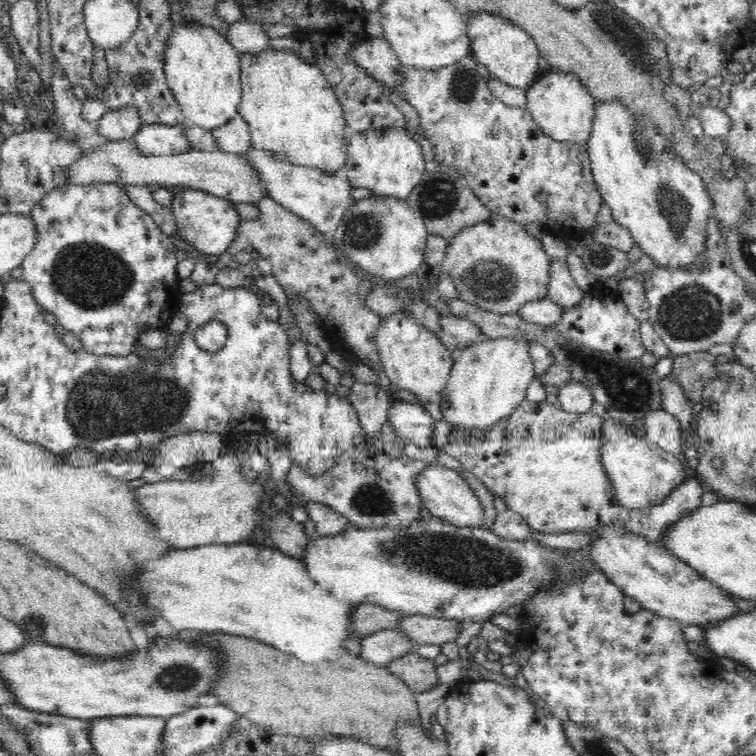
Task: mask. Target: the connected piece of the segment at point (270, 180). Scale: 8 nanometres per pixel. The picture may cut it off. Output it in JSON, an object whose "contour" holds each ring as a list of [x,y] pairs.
{"contour":[[[250,148],[243,156],[252,167],[258,169],[262,181],[268,185],[268,196],[276,199],[296,215],[310,221],[320,232],[335,232],[346,210],[356,204],[354,187],[350,185],[345,175],[330,175],[316,167],[294,166],[255,148]]]}

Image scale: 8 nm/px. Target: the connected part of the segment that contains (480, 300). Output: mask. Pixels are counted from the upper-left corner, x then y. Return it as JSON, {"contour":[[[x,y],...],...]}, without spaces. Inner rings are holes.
{"contour":[[[494,213],[484,222],[463,228],[449,241],[446,259],[441,265],[443,272],[452,277],[462,300],[488,312],[512,314],[518,313],[518,310],[526,303],[547,298],[550,280],[552,280],[550,272],[552,272],[553,260],[546,254],[542,242],[538,238],[530,236],[526,229],[526,226],[521,225],[518,221]]]}

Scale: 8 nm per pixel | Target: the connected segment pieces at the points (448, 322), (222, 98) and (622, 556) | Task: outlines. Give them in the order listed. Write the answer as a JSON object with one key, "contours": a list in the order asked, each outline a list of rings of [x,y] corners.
{"contours":[[[[440,314],[442,332],[438,332],[438,338],[448,347],[453,354],[472,347],[482,340],[482,329],[478,324],[462,317],[449,314]]],[[[175,20],[167,51],[166,80],[186,122],[194,127],[214,130],[230,123],[238,114],[242,100],[240,56],[215,28],[200,28]]],[[[620,523],[594,532],[601,534],[601,540],[587,549],[587,555],[592,557],[595,568],[616,584],[625,597],[636,600],[646,611],[677,620],[684,627],[696,625],[701,629],[743,613],[732,593],[700,576],[692,565],[676,557],[664,545],[649,542],[638,535],[628,535],[624,524]]]]}

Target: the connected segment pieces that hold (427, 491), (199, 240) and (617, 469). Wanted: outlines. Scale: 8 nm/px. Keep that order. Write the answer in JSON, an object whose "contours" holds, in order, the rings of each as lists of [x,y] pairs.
{"contours":[[[[440,464],[433,465],[417,479],[417,486],[421,490],[423,505],[429,509],[432,516],[441,518],[444,523],[458,529],[483,526],[484,506],[481,498],[474,494],[470,482],[456,470]]],[[[175,189],[174,204],[171,208],[180,227],[180,238],[192,244],[202,255],[224,256],[228,248],[234,244],[234,240],[238,238],[240,224],[244,221],[235,203],[203,190]]],[[[612,417],[604,422],[604,448],[602,463],[613,481],[613,490],[618,501],[626,509],[658,507],[681,484],[686,483],[690,474],[686,472],[685,460],[679,460],[645,437],[637,436],[632,430],[618,424]]]]}

